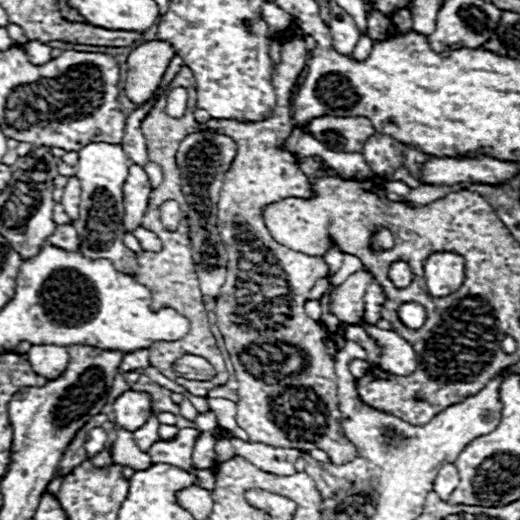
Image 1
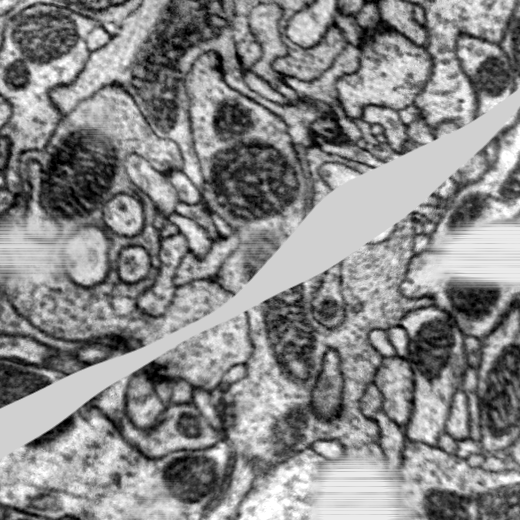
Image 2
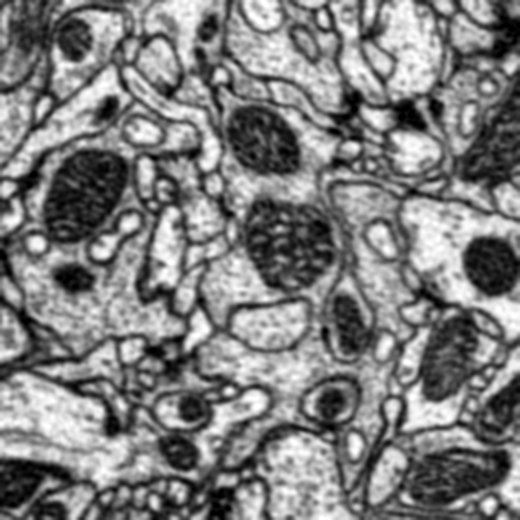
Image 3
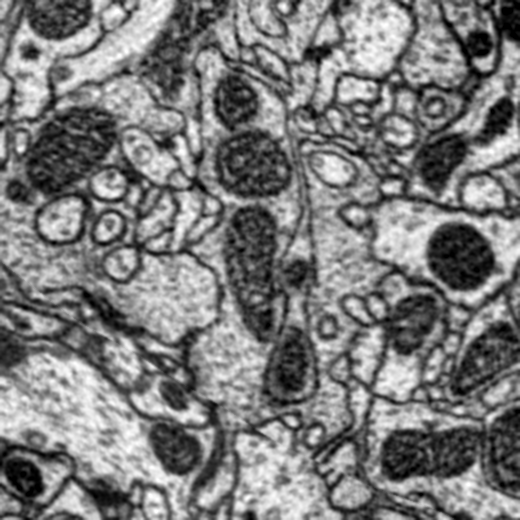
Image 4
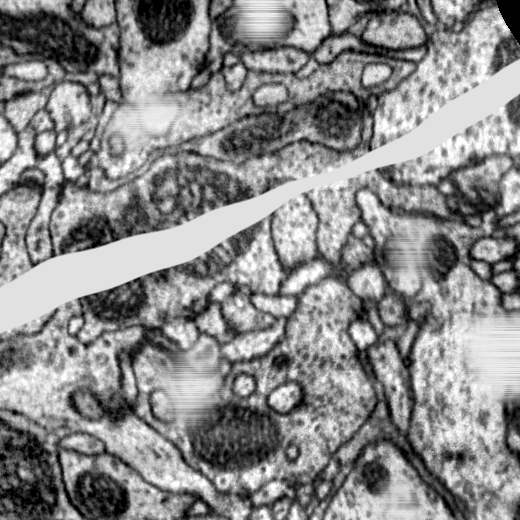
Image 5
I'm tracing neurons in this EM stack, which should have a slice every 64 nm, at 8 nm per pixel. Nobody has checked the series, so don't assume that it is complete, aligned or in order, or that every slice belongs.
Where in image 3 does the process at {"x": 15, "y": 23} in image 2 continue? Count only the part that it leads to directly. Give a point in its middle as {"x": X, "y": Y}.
{"x": 84, "y": 42}

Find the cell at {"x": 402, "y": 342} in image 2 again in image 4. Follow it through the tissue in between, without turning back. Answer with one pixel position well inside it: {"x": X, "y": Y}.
{"x": 375, "y": 305}

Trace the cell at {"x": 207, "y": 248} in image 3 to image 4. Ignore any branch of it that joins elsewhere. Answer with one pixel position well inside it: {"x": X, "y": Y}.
{"x": 160, "y": 218}

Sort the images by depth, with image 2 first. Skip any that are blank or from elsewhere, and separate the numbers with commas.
2, 4, 1, 5, 3

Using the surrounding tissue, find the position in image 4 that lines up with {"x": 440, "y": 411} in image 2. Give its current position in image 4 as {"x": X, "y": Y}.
{"x": 414, "y": 369}

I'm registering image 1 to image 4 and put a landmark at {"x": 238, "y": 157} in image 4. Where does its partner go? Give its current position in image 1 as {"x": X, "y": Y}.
{"x": 292, "y": 364}

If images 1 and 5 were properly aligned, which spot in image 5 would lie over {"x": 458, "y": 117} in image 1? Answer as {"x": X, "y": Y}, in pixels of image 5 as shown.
{"x": 444, "y": 377}

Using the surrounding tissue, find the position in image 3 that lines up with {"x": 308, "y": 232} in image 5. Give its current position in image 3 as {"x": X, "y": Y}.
{"x": 243, "y": 337}

